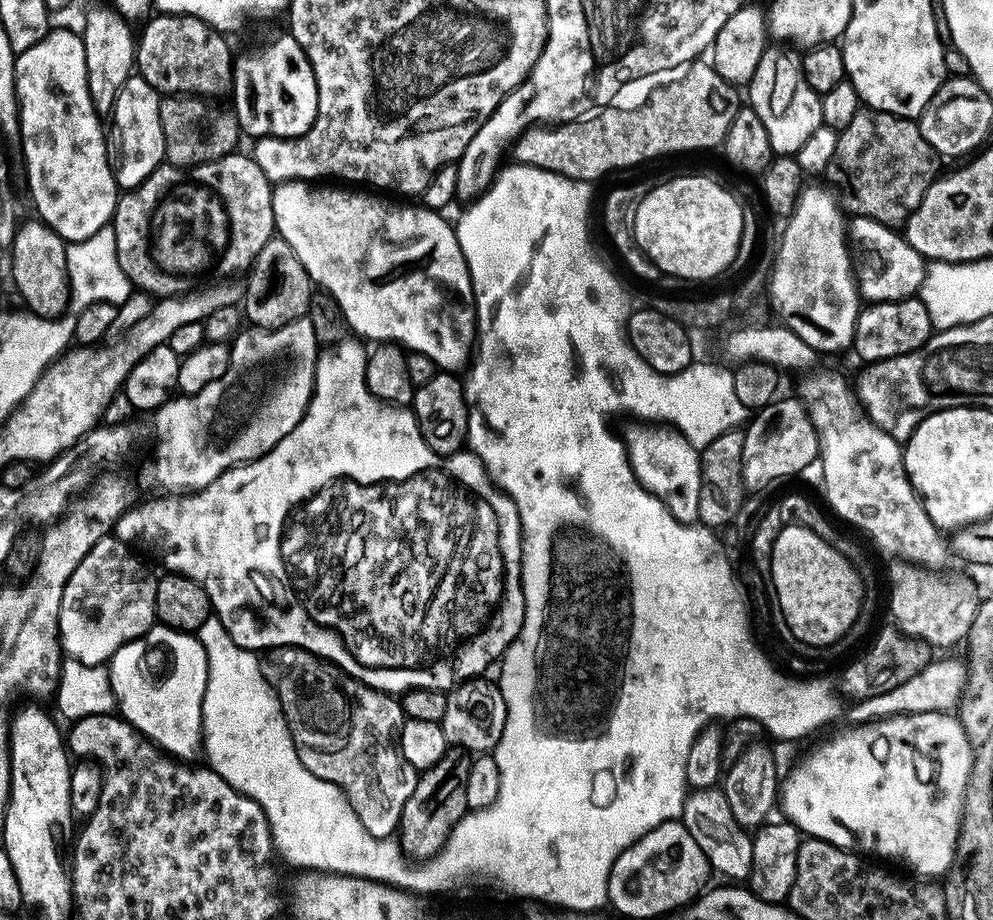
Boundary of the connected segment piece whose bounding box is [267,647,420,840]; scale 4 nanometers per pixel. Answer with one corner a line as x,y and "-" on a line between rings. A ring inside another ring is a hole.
274,648
267,653
267,663
273,664
273,668
270,668
270,676
274,681
274,687
276,689
276,695
280,698
280,705
284,711
284,717
288,723
288,729
292,735
292,741
296,747
296,753
298,758
302,760
302,766
306,766
306,770
310,770
315,777
322,778
323,781
329,781
332,784
336,784
343,788
350,788
352,784
360,784
368,787
368,792
372,796
372,804
374,806
373,816
363,815
361,820
364,824
364,829
367,830
373,839
382,840
382,838
390,835
400,825
400,816
402,810
406,806
406,802
410,800
410,795
414,794
414,787
417,786
419,780
419,769
410,765
410,762
406,760
400,748
400,731
404,725
406,719
404,710
399,699
396,700
392,696
387,696
384,692
379,692
376,688
371,688
368,684
363,684
360,680
355,680
352,676
347,676
344,672
339,672
336,668
331,668
331,663
325,662
321,657
317,656
314,652
307,652
304,648

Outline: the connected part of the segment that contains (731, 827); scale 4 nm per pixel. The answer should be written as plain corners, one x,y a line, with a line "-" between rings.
719,787
689,791
684,798
682,822
702,846
713,873
721,872
728,882
747,881
752,871
752,841
734,818
734,810
730,810
730,802

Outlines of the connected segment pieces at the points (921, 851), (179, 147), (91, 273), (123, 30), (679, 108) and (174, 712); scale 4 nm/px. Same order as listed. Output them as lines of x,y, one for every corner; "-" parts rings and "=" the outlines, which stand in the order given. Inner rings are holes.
903,712
898,716
885,716
883,720
869,720
857,723
857,725
857,728
848,728
845,732
830,737
825,744
818,745
785,778
784,785
778,788
778,808
784,811
783,819
799,828
805,837
813,840
825,840
839,848
852,849
860,854
871,854
873,857
885,856
888,860
901,860
909,868
907,869
909,873
917,872
917,874
912,873
917,877
936,878
932,876
946,875
951,870
956,856
958,857
962,820
956,817
956,811
961,811
964,788
968,784
968,775
974,759
974,745
966,738
964,727
955,715
948,712
=
180,94
173,104
165,103
160,109
162,128
166,138
164,155
167,163
177,165
185,170
197,165
208,164
211,160
221,160
237,151
236,143
242,137
240,117
235,111
223,112
215,108
215,103
205,102
200,98
189,98
=
115,227
98,230
98,234
90,234
90,238
85,240
73,240
65,252
71,280
70,308
73,313
79,314
86,310
86,306
98,302
123,306
133,299
134,285
129,269
120,262
=
115,7
96,8
84,20
82,35
86,50
86,70
88,71
88,85
90,98
94,102
96,111
101,114
111,113
116,107
116,99
120,94
120,87
133,75
136,62
138,40
132,37
133,28
=
697,58
691,64
662,70
658,74
646,74
622,86
619,99
636,100
633,108
619,108
619,103
613,102
599,109
597,116
589,114
559,126
533,127
515,145
514,160
518,164
529,164
532,168
548,168
575,180
597,182
611,168
632,168
643,160
652,160
655,156
666,155
667,152
692,152
695,148
719,149
730,130
730,122
734,122
742,104
736,92
739,92
737,85
723,80
707,59
=
154,626
144,636
139,636
136,640
126,642
126,646
122,646
112,656
106,665
108,669
108,677
110,678
110,686
116,695
116,708
119,715
128,721
131,728
135,728
145,740
151,742
155,747
163,750
167,755
175,758
180,762
192,762
195,758
195,752
199,753
202,748
202,729
200,719
202,718
202,700
206,694
206,682
208,681
208,659
206,658
206,650
202,646
199,635
191,632
180,632
177,628
165,628
163,626

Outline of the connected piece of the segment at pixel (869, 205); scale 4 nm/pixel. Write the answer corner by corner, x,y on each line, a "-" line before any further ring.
865,107
854,114
850,126
839,129
838,133
837,149
826,176
840,187
838,196
843,207
852,216
874,218
889,226
903,225
938,176
938,156
922,136
917,121

